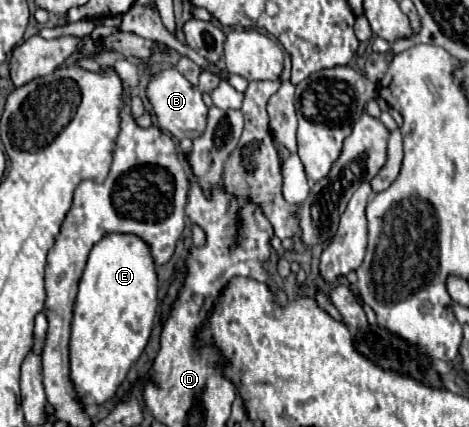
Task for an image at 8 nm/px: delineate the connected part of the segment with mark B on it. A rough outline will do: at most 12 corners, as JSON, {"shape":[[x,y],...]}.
{"shape":[[178,69],[146,87],[158,127],[176,139],[206,129],[202,93]]}

